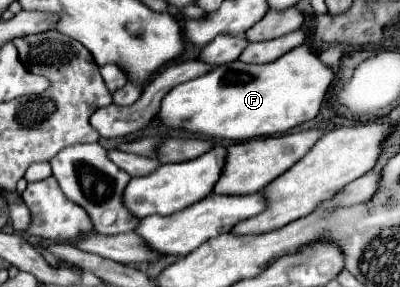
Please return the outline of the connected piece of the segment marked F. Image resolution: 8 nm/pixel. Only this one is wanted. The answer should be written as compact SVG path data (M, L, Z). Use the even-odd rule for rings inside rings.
M299 45L265 65L231 61L199 79L173 87L161 103L159 119L167 127L185 129L209 139L247 141L287 133L317 117L333 77L335 73L323 65L307 45Z

